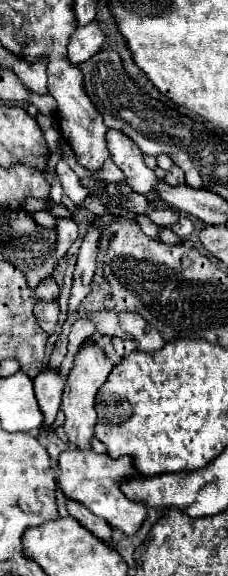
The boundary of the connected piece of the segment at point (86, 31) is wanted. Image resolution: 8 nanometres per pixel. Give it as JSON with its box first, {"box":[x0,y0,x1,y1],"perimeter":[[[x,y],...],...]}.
{"box":[67,20,105,64],"perimeter":[[[93,20],[87,26],[79,26],[73,32],[71,42],[67,46],[71,64],[83,64],[95,52],[99,52],[103,44],[105,44],[105,28],[103,28],[101,22]]]}

